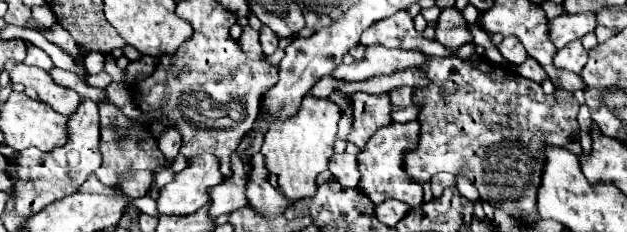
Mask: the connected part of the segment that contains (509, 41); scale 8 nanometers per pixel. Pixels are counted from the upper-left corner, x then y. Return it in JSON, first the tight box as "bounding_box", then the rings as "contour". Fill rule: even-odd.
{"bounding_box":[497,36,527,64],"contour":[[[507,36],[503,38],[503,42],[497,46],[497,50],[501,52],[501,56],[509,62],[509,64],[523,64],[525,58],[527,58],[527,52],[523,48],[523,44],[519,44],[519,40],[515,36]]]}

